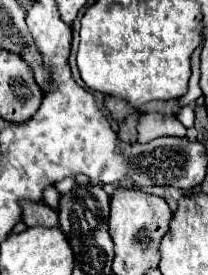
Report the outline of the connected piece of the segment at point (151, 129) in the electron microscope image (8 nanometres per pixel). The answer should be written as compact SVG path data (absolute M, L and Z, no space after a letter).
M151 113L151 115L141 115L139 125L139 141L149 143L157 137L185 137L185 127L177 121L177 117L169 115L163 117L161 113Z

